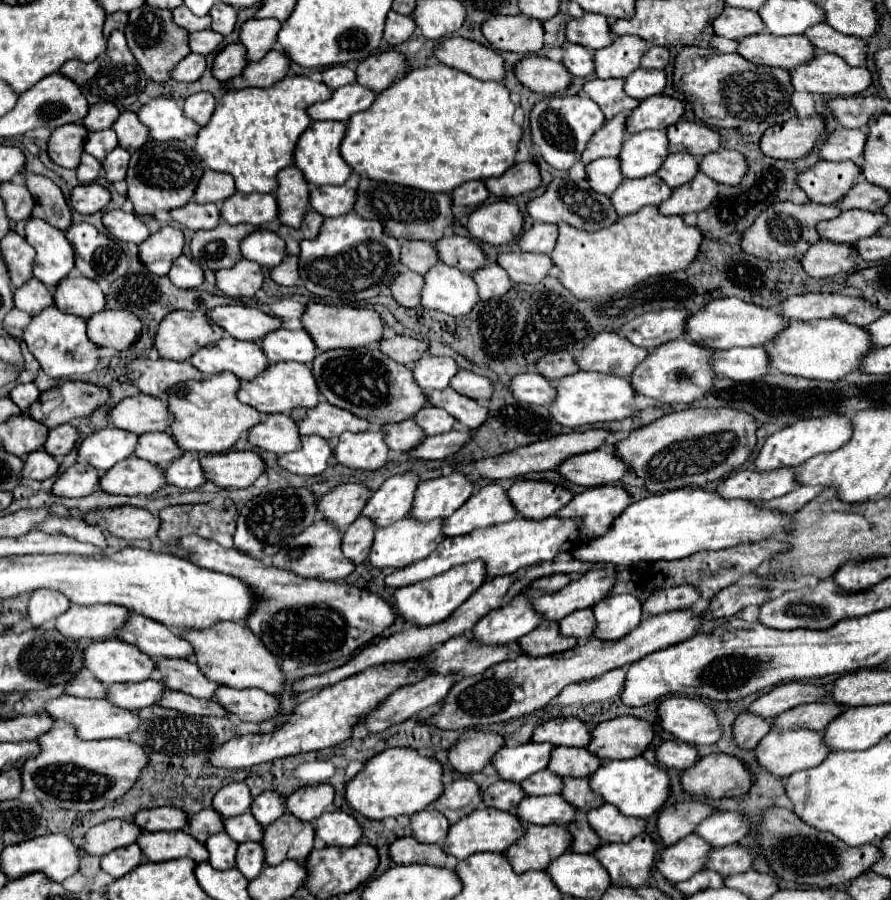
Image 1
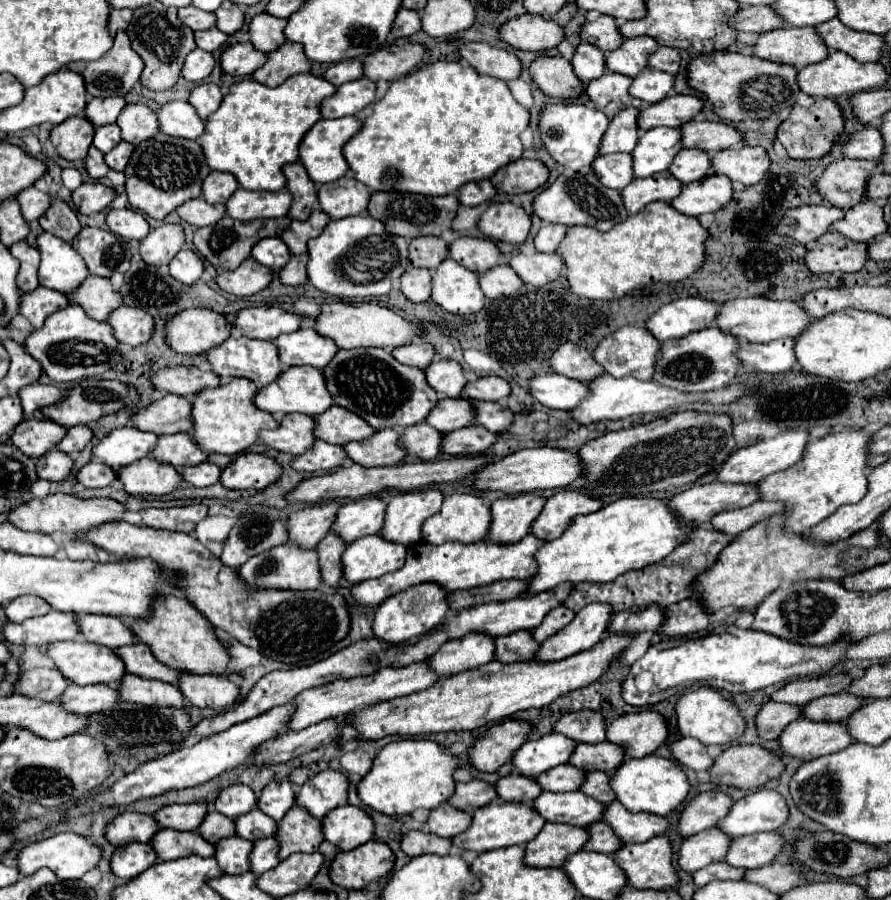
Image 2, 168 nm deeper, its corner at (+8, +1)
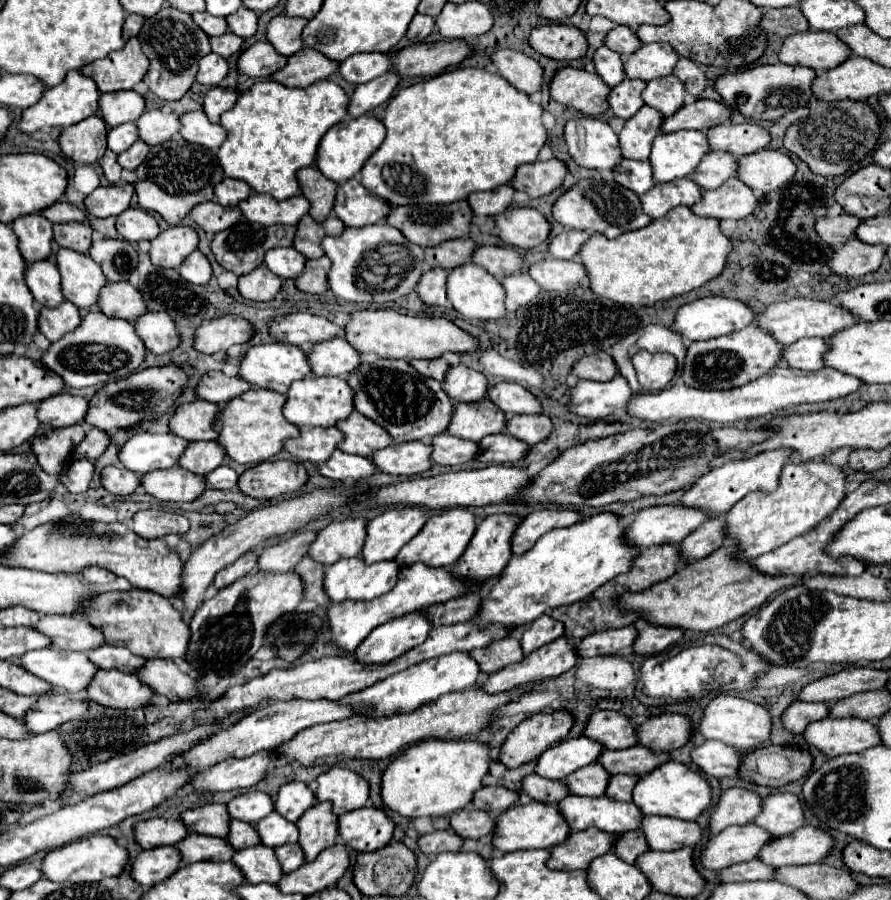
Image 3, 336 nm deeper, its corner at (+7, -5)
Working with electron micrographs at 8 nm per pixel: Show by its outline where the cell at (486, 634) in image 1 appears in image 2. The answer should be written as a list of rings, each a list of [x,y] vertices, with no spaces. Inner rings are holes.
[[[468,634],[460,640],[450,640],[444,646],[440,646],[440,650],[428,660],[428,666],[438,678],[448,678],[448,676],[460,674],[464,670],[484,666],[486,662],[492,660],[492,656],[494,656],[494,640],[488,634]]]

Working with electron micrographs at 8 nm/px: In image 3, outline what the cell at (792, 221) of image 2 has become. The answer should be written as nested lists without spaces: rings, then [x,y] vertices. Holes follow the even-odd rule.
[[[841,214],[837,218],[823,216],[823,218],[815,220],[815,232],[831,248],[841,248],[841,244],[845,244],[845,240],[849,240],[853,236],[853,232],[859,224],[861,224],[861,220],[857,216],[849,216],[849,214]]]

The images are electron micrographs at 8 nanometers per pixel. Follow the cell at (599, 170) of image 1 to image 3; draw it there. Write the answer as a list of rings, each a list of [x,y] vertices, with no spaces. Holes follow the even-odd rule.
[[[621,160],[613,168],[613,178],[617,184],[633,190],[635,194],[643,194],[655,184],[649,162],[637,162],[637,160]]]

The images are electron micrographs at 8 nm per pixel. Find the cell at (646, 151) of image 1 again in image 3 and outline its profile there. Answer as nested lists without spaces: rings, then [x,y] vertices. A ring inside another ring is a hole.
[[[679,130],[673,134],[659,134],[653,140],[649,158],[653,180],[671,182],[689,176],[705,152],[709,152],[705,132]]]

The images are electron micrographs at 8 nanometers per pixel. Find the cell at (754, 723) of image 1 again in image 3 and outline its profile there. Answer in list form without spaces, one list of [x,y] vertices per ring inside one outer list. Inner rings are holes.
[[[795,700],[781,716],[781,724],[791,734],[801,734],[809,722],[821,720],[829,714],[827,704],[823,702],[799,702]]]

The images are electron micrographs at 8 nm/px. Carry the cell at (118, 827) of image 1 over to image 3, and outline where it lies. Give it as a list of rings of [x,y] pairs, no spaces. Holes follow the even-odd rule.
[[[149,818],[141,820],[133,826],[135,842],[141,848],[157,848],[177,844],[185,838],[187,828],[179,820],[165,820],[165,818]]]

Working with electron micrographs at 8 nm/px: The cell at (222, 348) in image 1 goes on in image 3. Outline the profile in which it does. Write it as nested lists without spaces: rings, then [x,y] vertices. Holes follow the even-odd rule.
[[[261,344],[261,346],[253,346],[245,352],[241,364],[239,364],[239,378],[243,378],[245,382],[249,382],[255,388],[267,388],[267,390],[275,390],[279,394],[285,394],[287,388],[291,386],[291,382],[311,376],[311,368],[307,364],[305,352],[297,346],[289,346],[289,344]]]

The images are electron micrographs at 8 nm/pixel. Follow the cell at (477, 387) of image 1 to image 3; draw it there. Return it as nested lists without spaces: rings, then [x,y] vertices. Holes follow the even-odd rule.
[[[497,382],[489,388],[487,398],[505,414],[541,414],[539,400],[515,382]]]

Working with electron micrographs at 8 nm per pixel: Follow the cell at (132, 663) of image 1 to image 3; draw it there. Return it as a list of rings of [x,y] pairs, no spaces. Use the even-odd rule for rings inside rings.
[[[41,648],[27,652],[21,658],[21,666],[41,680],[61,686],[71,694],[87,690],[99,666],[89,660],[83,652],[69,652],[61,648]]]

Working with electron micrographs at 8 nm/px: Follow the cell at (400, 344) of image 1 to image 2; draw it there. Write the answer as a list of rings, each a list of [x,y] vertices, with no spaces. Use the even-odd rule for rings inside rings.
[[[408,344],[396,348],[392,356],[406,366],[416,366],[424,370],[436,358],[436,350],[432,348],[432,344]]]

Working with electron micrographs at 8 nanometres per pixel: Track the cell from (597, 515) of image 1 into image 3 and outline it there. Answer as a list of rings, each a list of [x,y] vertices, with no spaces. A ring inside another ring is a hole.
[[[541,508],[533,510],[525,520],[517,526],[517,532],[513,536],[513,554],[523,554],[533,548],[533,544],[549,530],[559,528],[559,526],[571,526],[579,522],[583,516],[573,510],[551,510],[551,508]]]

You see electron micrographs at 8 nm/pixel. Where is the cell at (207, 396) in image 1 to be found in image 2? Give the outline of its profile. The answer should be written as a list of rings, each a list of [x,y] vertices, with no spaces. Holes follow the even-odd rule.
[[[232,378],[218,388],[202,390],[194,398],[192,416],[194,416],[194,440],[202,450],[220,452],[220,454],[242,454],[258,442],[258,434],[264,428],[278,428],[278,422],[270,412],[264,412],[254,406],[254,396],[258,386],[246,378]]]

